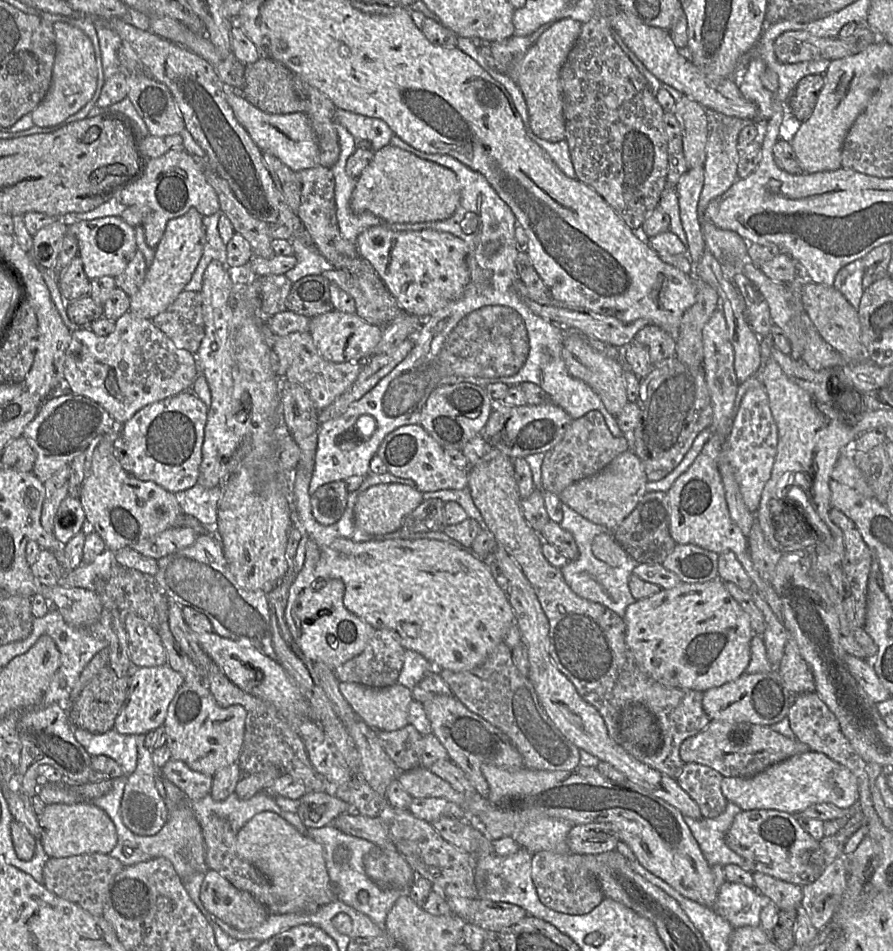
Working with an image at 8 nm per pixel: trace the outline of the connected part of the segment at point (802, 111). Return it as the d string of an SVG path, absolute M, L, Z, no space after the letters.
M809 74L797 83L787 108L799 121L803 122L813 112L823 84L824 75L821 74Z

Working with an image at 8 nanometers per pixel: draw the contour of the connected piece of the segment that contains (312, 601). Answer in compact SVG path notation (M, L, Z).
M309 534L306 538L304 567L289 589L285 621L295 642L308 659L314 664L323 664L336 670L364 650L375 629L344 606L345 585L342 580L315 576L321 549Z

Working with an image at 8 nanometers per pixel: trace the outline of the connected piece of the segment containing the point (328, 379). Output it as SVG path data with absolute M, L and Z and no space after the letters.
M309 332L273 336L272 350L279 361L280 379L294 381L302 385L319 411L329 406L351 387L365 363L365 361L336 363L326 360L319 354Z

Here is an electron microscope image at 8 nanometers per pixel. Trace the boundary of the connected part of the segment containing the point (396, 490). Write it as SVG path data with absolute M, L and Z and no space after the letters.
M400 483L371 486L360 494L354 506L355 526L370 535L384 535L394 532L401 528L405 517L423 501L423 492L413 486Z

